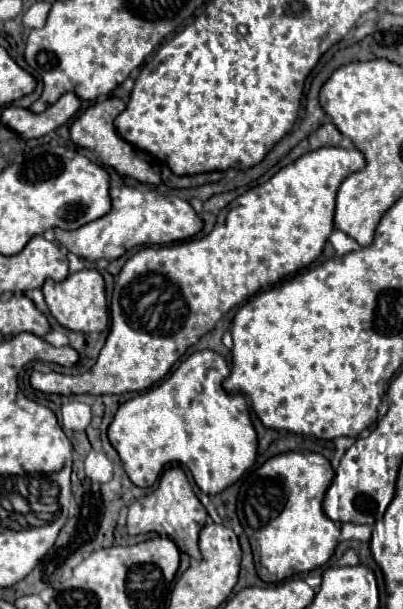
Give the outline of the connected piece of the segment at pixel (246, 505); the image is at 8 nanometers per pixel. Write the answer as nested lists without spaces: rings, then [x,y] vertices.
[[[294,451],[280,453],[268,459],[264,465],[260,465],[256,471],[244,477],[238,493],[238,503],[236,503],[238,519],[246,535],[252,535],[256,539],[260,563],[278,579],[286,579],[294,573],[318,569],[334,555],[334,549],[340,537],[340,527],[334,521],[330,521],[322,511],[322,499],[332,479],[334,479],[334,469],[326,457],[322,457],[320,453],[302,455]]]

